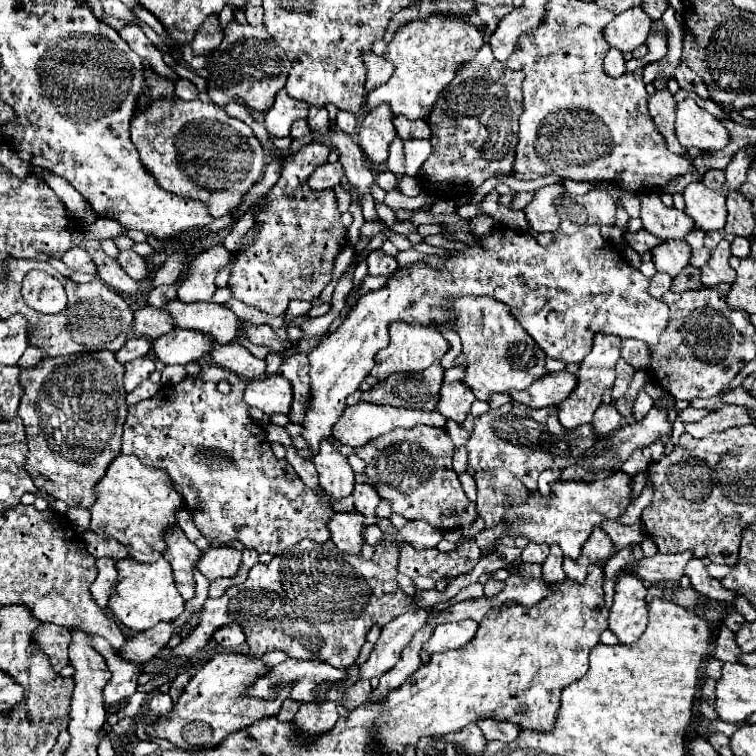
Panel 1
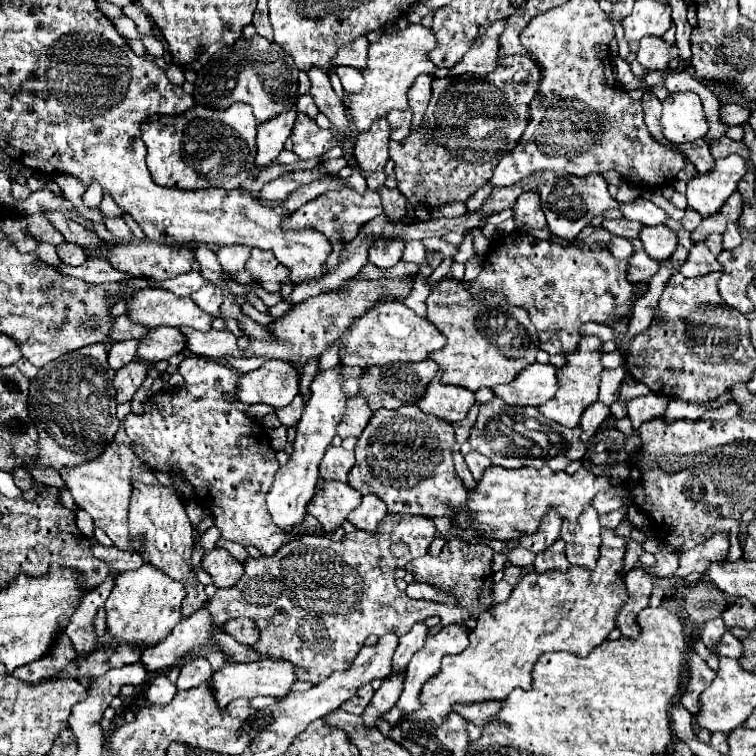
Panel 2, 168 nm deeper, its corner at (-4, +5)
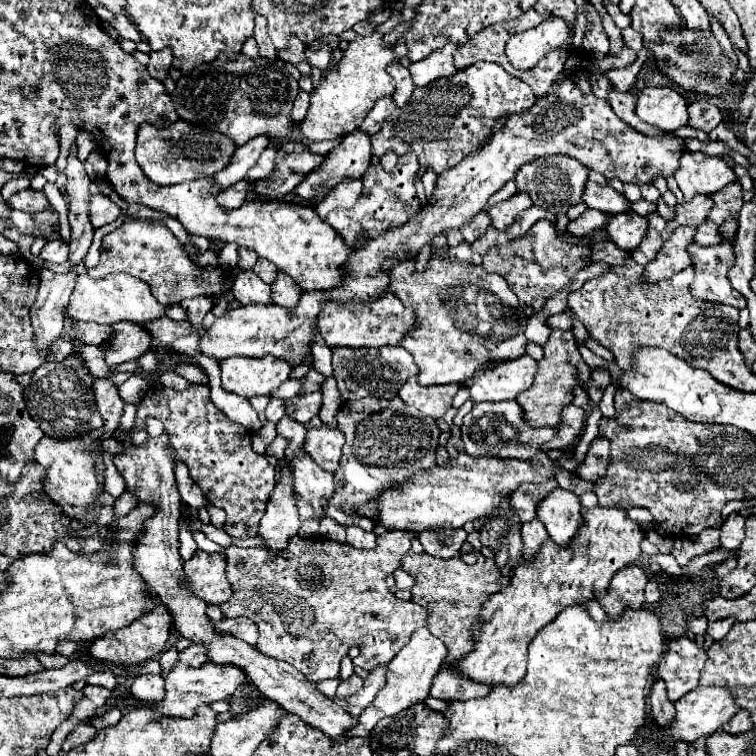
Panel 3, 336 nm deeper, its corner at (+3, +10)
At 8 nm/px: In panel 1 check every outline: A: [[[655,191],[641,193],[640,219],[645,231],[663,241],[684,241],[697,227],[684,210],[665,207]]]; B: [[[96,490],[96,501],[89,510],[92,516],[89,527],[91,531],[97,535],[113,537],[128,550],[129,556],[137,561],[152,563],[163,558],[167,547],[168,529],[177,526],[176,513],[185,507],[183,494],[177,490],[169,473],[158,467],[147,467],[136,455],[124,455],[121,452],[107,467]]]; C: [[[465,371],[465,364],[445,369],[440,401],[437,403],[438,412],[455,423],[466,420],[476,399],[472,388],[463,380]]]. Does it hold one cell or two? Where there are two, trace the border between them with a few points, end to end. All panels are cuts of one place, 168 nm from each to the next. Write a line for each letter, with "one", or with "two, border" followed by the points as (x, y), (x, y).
A: one
B: one
C: one

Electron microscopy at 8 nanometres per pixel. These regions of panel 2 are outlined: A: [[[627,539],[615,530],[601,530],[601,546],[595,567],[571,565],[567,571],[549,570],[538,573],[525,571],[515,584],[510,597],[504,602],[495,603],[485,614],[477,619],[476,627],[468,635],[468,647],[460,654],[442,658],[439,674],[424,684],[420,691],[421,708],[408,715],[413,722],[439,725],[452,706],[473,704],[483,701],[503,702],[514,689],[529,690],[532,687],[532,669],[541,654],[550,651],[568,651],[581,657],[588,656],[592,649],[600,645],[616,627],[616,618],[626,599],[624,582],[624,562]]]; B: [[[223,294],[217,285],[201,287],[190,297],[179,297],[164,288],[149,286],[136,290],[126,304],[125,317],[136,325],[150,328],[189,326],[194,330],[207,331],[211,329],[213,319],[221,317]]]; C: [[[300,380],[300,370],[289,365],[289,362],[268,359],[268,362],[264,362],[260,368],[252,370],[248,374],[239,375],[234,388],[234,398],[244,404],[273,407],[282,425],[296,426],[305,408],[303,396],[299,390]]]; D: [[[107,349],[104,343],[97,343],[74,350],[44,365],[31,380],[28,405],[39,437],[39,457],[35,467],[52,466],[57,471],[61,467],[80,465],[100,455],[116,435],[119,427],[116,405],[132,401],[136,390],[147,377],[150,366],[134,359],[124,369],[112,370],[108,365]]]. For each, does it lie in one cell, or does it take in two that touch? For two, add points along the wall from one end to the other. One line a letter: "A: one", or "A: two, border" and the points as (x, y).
A: one
B: two, border (189, 298), (201, 308), (213, 318)
C: two, border (299, 394), (286, 405), (274, 410)
D: two, border (116, 371), (111, 379), (111, 384), (114, 388), (114, 398), (117, 403)

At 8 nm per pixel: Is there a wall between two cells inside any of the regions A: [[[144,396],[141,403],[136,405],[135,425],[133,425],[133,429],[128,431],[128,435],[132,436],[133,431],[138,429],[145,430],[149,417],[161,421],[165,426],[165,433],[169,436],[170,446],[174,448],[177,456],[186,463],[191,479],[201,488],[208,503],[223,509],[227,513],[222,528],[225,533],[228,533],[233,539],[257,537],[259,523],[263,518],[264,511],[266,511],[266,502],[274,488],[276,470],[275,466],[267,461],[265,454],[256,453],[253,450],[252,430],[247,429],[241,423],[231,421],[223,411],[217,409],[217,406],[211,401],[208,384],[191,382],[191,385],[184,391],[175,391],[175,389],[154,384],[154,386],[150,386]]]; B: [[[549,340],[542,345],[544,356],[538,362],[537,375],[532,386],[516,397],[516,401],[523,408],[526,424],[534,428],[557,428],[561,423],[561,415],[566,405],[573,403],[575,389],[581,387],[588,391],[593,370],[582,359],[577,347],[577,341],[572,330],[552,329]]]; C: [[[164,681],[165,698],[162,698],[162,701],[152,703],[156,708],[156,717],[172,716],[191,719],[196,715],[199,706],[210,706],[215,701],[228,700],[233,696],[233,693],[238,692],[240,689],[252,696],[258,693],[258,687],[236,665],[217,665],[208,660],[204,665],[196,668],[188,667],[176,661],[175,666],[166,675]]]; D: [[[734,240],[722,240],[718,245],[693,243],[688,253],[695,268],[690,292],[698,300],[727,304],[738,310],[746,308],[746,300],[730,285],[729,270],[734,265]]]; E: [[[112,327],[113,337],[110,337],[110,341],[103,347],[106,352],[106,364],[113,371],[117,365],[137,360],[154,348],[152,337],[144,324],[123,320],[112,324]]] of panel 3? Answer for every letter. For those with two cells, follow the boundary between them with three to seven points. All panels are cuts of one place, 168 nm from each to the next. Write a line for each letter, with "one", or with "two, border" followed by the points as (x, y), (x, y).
A: one
B: one
C: one
D: one
E: one

